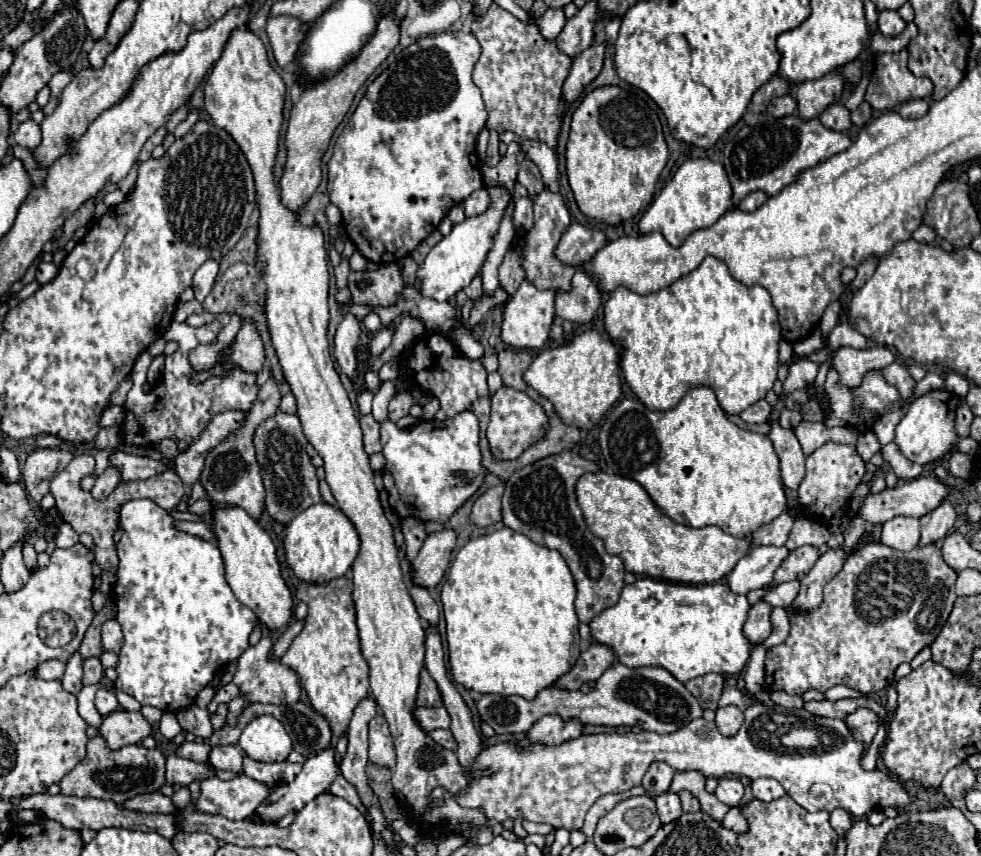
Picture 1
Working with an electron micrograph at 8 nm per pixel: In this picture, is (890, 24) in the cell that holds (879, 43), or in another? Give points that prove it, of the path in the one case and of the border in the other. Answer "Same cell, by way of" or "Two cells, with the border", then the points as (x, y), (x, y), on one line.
Two cells, with the border (878, 31), (881, 32), (881, 34), (885, 36), (885, 38), (893, 39), (897, 36), (900, 36), (905, 31), (906, 23)

